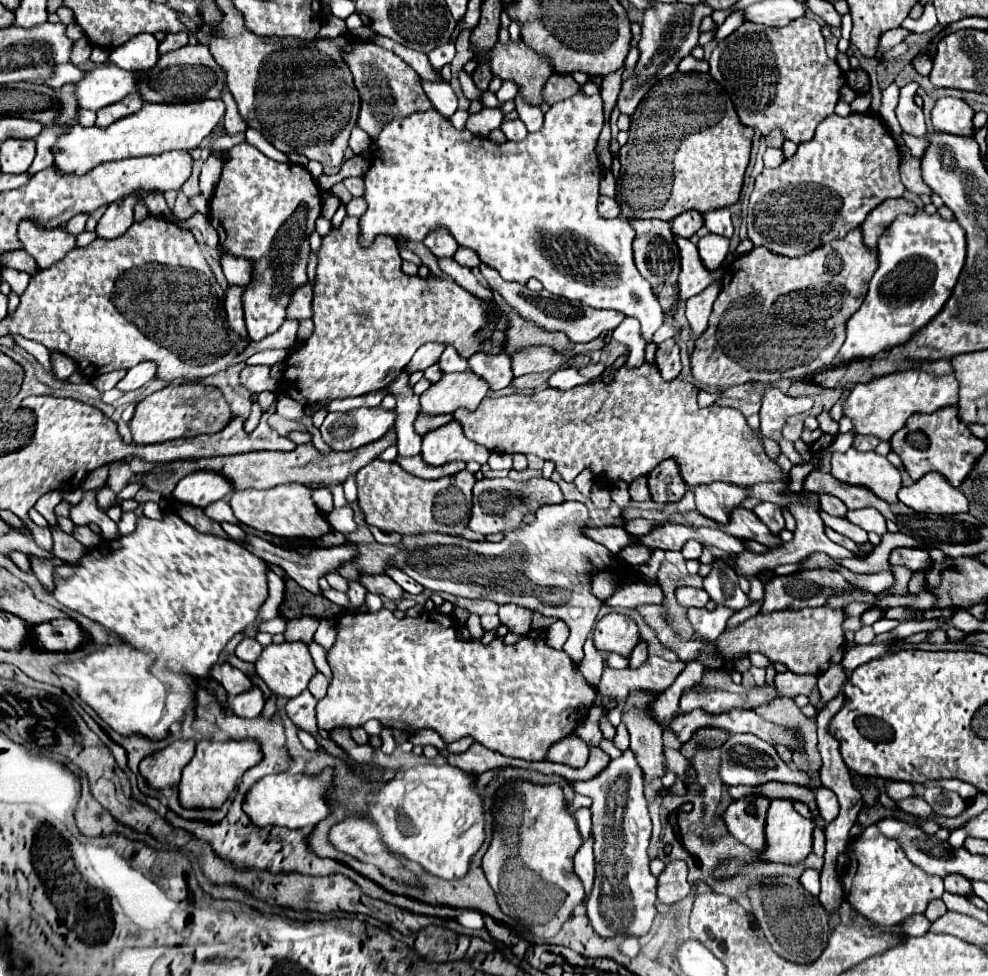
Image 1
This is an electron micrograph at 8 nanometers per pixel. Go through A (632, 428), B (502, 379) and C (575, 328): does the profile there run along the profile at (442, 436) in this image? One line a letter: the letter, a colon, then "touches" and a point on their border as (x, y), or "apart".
A: touches (469, 438)
B: apart
C: apart

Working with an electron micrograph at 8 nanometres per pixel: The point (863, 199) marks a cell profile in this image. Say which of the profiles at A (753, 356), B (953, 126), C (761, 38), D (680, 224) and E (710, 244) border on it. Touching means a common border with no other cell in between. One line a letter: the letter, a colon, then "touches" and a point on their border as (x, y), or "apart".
A: touches (809, 252)
B: apart
C: touches (815, 129)
D: apart
E: apart

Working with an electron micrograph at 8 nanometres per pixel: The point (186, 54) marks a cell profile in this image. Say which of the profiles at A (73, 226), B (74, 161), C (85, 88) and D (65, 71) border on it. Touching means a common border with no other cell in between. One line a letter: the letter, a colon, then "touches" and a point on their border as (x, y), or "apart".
A: apart
B: touches (181, 102)
C: touches (136, 81)
D: apart

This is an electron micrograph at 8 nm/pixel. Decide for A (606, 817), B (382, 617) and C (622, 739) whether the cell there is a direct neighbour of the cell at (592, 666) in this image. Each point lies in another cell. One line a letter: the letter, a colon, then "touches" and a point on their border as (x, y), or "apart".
A: apart
B: touches (584, 678)
C: apart

